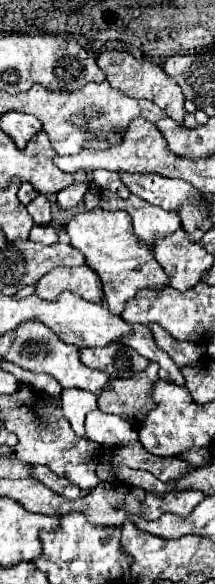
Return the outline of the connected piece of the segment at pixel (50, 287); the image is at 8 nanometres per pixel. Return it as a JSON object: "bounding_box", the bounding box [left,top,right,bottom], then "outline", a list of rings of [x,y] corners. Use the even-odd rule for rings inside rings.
{"bounding_box":[35,266,103,304],"outline":[[[81,266],[81,268],[55,268],[51,272],[47,272],[39,282],[37,282],[37,290],[35,294],[47,300],[57,298],[57,294],[61,290],[69,290],[81,298],[85,298],[87,302],[95,302],[99,304],[103,298],[103,290],[101,290],[101,280],[95,274],[95,270],[91,270],[91,266]]]}

